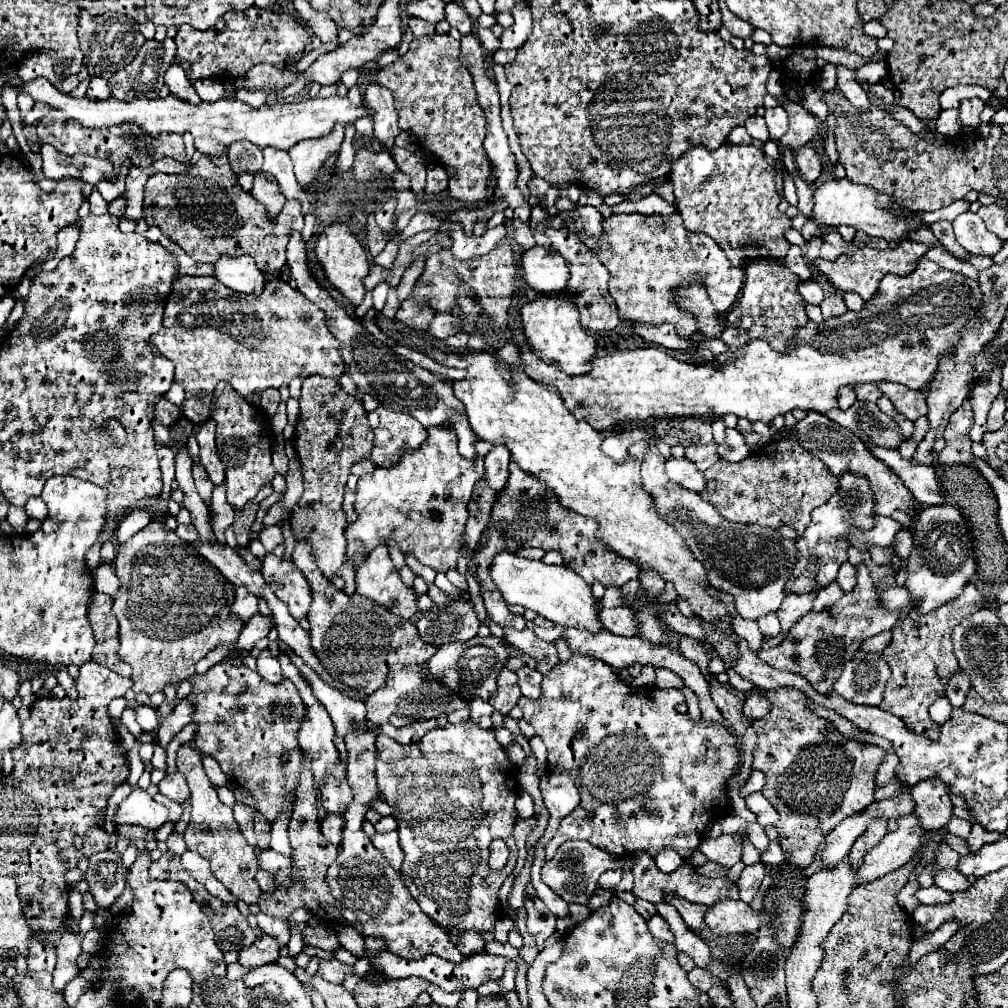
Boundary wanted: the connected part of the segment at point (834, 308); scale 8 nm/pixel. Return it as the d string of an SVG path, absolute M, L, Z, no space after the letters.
M828 294L822 302L820 302L820 308L822 308L822 314L824 318L830 318L830 316L840 316L840 314L846 314L848 308L846 308L846 302L840 294Z

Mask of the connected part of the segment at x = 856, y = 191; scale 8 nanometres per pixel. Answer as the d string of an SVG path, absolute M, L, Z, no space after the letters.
M834 178L814 190L814 220L824 222L828 226L848 224L868 236L876 236L884 240L902 240L906 232L926 226L920 218L898 218L892 208L886 208L888 204L890 204L890 196L878 196L878 192L874 192L872 188L854 184L848 178L844 180Z

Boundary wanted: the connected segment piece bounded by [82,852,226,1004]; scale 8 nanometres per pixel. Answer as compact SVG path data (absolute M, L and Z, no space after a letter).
M142 852L136 862L130 868L128 874L128 884L134 888L134 904L132 910L126 914L116 916L108 926L106 926L106 946L92 956L90 966L82 970L84 978L90 982L114 982L118 984L118 998L126 1002L136 1002L138 998L152 998L160 1000L160 990L162 982L166 980L168 972L174 968L186 968L194 983L202 983L210 976L226 976L226 962L222 950L214 944L214 932L210 928L210 922L206 920L206 914L198 904L194 904L194 898L190 896L190 890L182 882L162 882L162 880L152 880L148 874L152 860L148 858L146 852Z

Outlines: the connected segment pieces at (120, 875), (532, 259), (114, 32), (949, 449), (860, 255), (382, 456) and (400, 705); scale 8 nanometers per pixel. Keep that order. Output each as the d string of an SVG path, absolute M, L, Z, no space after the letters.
M106 850L90 856L84 878L88 882L88 892L96 900L96 906L110 910L126 884L120 854Z
M534 246L522 254L522 280L536 292L564 290L570 278L562 256L546 246Z
M82 10L80 26L78 26L80 50L84 54L84 68L90 76L112 78L118 70L126 68L128 62L134 60L138 48L144 46L146 38L138 30L138 22L128 16L92 16Z
M969 396L952 416L946 426L946 448L938 454L938 462L942 466L950 464L972 464L974 454L972 454L972 440L968 432L973 425L973 412L970 406Z
M902 240L898 244L896 250L872 250L872 248L860 248L852 252L852 258L840 256L836 262L824 262L820 260L820 270L828 276L828 280L838 288L838 290L850 290L862 296L864 302L872 300L880 288L880 280L884 278L884 274L898 274L898 276L908 276L918 260L930 250L928 244L918 244L912 240Z
M380 408L380 424L374 430L374 446L370 452L370 460L376 466L392 466L396 464L400 452L420 448L426 440L426 428L418 424L412 416L402 412L390 412Z
M392 666L388 672L388 680L382 688L378 688L372 696L366 700L366 722L370 726L382 726L386 722L394 724L396 728L402 728L412 722L422 722L430 718L438 718L440 714L450 714L460 708L470 708L470 702L462 700L456 692L450 692L450 688L438 684L438 680L426 680L426 666Z

